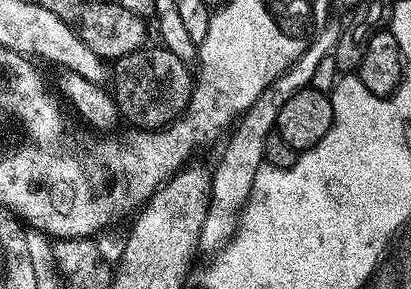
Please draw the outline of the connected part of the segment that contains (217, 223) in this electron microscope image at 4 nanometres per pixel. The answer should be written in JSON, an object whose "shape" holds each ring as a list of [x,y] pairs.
{"shape":[[[328,21],[314,36],[314,41],[302,53],[300,59],[293,62],[285,72],[281,73],[260,93],[259,98],[246,113],[243,113],[235,122],[233,129],[227,136],[226,147],[220,157],[217,167],[211,174],[211,189],[209,209],[205,213],[204,225],[201,227],[199,248],[215,252],[227,243],[238,224],[238,214],[242,212],[247,197],[251,193],[252,183],[255,181],[256,171],[265,162],[264,144],[270,133],[275,130],[280,113],[280,108],[300,89],[307,88],[313,79],[320,61],[333,52],[339,41],[341,24]]]}

